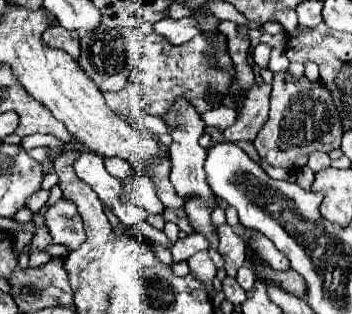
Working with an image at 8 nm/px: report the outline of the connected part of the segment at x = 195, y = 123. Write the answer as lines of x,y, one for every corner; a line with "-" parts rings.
178,99
176,105
172,107
172,111
168,115
164,115
164,121
174,129
172,133
172,145
170,145
170,183
174,185
178,197
184,199
184,211
188,215
188,221
194,229
194,233
200,233
208,239
210,247
206,249
206,253
210,255
210,259
214,261
214,265
218,269
224,269
224,261
222,255
218,253
218,231
216,225
212,223
212,211
218,207
218,197
214,195
214,191
206,185
206,175
204,175
204,161
206,161
206,151
200,147
198,139
204,133
204,123
200,119
200,115
196,113
196,109
192,105
188,105
184,99

